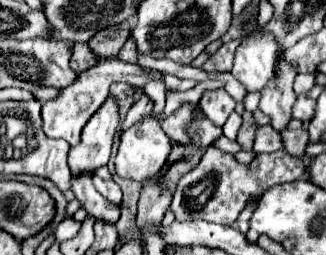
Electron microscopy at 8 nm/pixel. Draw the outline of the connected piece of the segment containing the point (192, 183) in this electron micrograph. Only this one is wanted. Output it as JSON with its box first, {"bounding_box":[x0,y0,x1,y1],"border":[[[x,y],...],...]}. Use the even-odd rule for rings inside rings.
{"bounding_box":[172,147,306,225],"border":[[[210,147],[196,169],[186,173],[178,189],[172,197],[172,211],[176,213],[176,219],[204,219],[210,223],[220,225],[232,225],[238,219],[238,213],[244,209],[244,205],[250,199],[258,199],[266,189],[296,181],[304,175],[306,163],[304,159],[290,155],[288,151],[280,149],[274,153],[260,153],[250,165],[242,165],[234,159],[234,155],[218,151],[216,147]]]}

